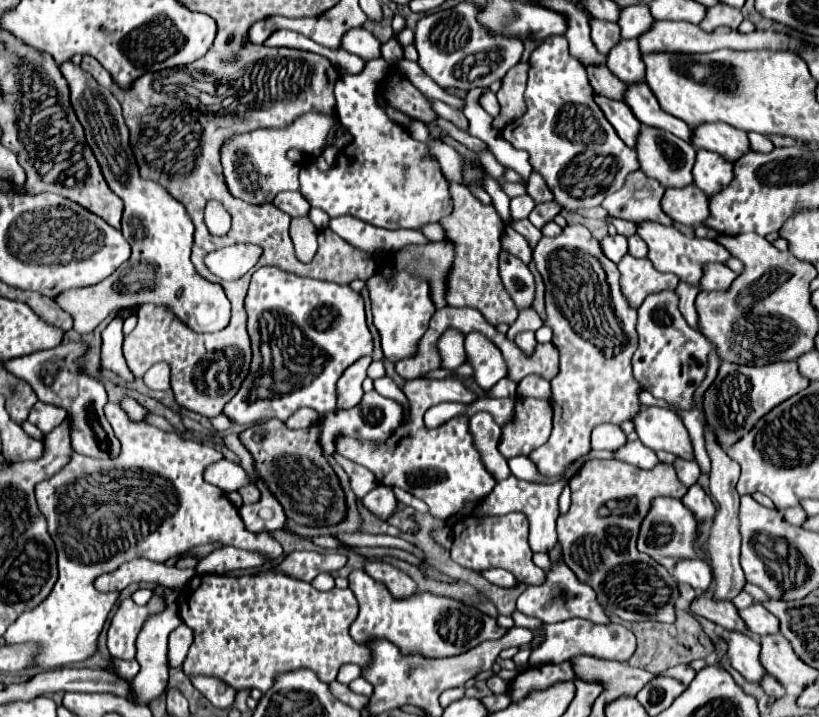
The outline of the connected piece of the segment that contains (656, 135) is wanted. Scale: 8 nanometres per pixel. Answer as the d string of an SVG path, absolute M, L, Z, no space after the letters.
M643 125L641 135L637 137L637 155L639 155L639 165L643 173L651 179L657 179L665 189L681 189L693 185L693 165L695 165L695 155L697 149L691 143L685 143L683 139L671 135L669 131L653 129Z

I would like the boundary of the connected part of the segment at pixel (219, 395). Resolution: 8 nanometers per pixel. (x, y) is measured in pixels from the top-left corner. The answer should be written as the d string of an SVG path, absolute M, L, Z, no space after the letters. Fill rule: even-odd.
M243 275L237 281L219 279L219 283L223 285L223 289L233 305L233 319L227 329L217 331L217 333L199 335L199 333L191 331L189 327L185 327L185 323L181 323L173 315L169 315L169 311L165 311L165 307L141 305L137 309L137 327L123 341L123 355L125 355L127 365L133 371L133 375L143 377L151 365L165 361L171 367L171 385L173 385L175 399L181 407L201 415L221 414L223 407L225 407L225 401L234 397L240 389L243 379L248 375L252 359L251 341L249 341L249 333L247 333L247 313L245 313L245 305L243 305L245 295L247 295L247 287L249 287L249 279L251 279L251 275ZM225 347L237 347L241 351L241 355L245 355L239 371L231 373L231 387L205 387L205 383L201 385L195 379L197 377L197 363L205 361L205 359L201 359L201 355L213 355L215 351L225 349Z

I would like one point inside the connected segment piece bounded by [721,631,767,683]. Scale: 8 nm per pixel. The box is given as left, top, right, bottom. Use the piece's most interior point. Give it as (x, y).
(743, 651)

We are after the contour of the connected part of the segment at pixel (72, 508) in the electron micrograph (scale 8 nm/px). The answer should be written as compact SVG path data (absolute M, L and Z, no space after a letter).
M115 403L105 405L105 417L121 441L121 455L117 459L99 461L75 453L65 469L55 473L51 479L35 485L37 505L47 519L49 535L55 541L59 555L59 579L49 597L39 607L25 611L5 631L3 639L7 645L37 645L33 667L39 669L77 663L93 655L103 623L113 603L117 601L117 593L95 591L93 579L101 573L113 571L123 561L133 561L137 557L149 561L167 561L169 557L179 557L205 543L221 543L223 547L231 545L245 551L257 551L265 557L267 563L275 563L281 555L281 545L277 539L273 539L271 533L247 531L239 509L229 501L227 493L203 479L205 467L223 459L221 451L199 441L183 439L177 433L161 431L147 421L135 421Z

